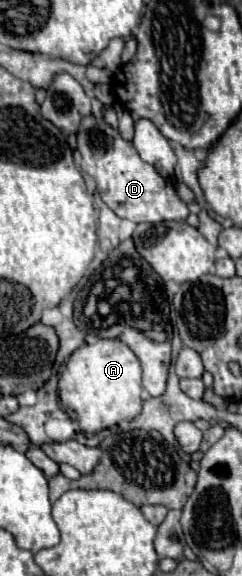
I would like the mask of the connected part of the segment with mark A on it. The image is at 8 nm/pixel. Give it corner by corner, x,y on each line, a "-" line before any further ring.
100,339
94,345
82,345
68,359
58,381
62,411
80,423
80,431
90,437
120,421
134,419
142,409
142,369
138,357
118,339

